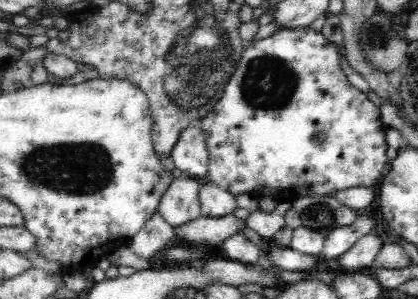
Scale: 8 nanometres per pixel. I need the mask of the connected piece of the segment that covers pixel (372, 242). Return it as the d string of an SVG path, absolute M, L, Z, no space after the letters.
M371 232L359 238L351 249L347 249L342 256L336 257L339 267L347 267L346 272L359 273L367 271L374 262L381 249L381 240Z

